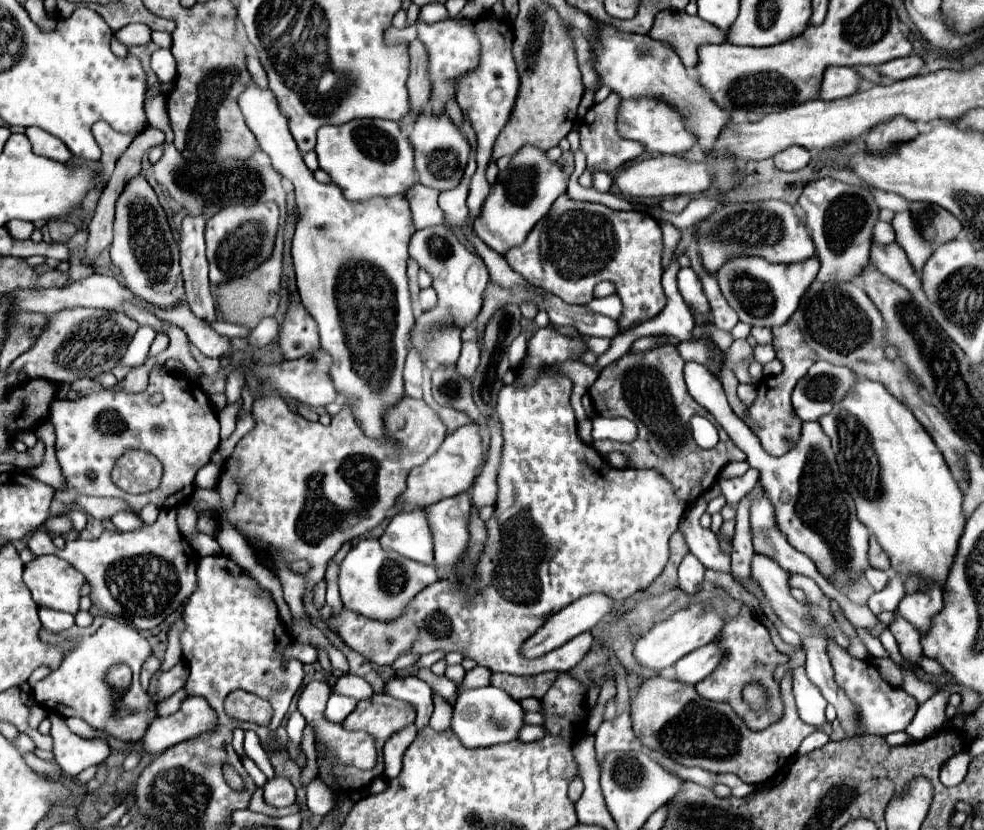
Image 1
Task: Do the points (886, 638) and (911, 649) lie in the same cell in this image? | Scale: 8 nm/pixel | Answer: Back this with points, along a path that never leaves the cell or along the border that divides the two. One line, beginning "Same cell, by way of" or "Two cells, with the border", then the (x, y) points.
Two cells, with the border (888, 629), (891, 631), (891, 634), (893, 634), (893, 636), (895, 637), (895, 640), (897, 640), (898, 642), (901, 660)

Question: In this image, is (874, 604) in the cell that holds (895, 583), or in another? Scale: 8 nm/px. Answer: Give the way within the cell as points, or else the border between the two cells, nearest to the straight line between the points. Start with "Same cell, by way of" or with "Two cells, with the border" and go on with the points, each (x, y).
Same cell, by way of (881, 596), (874, 602)

